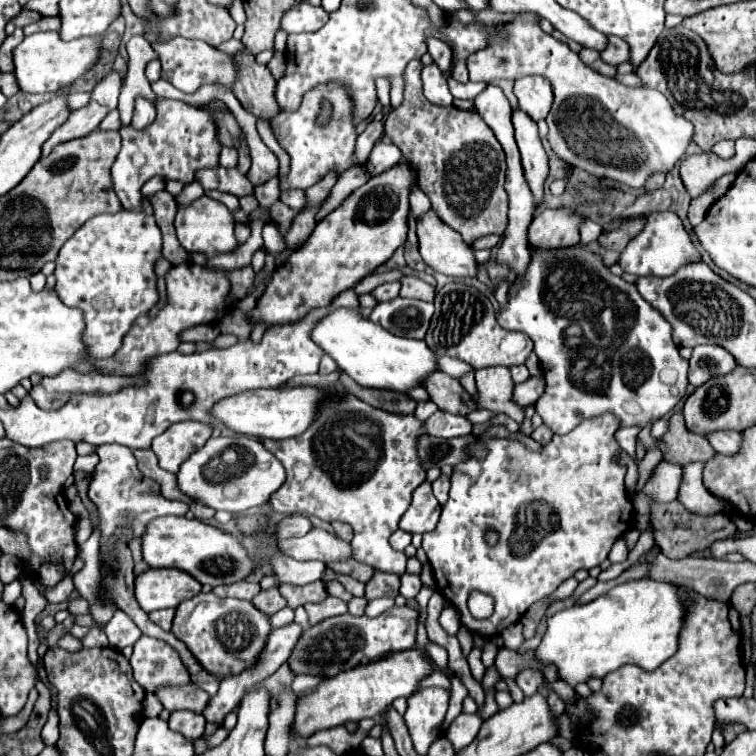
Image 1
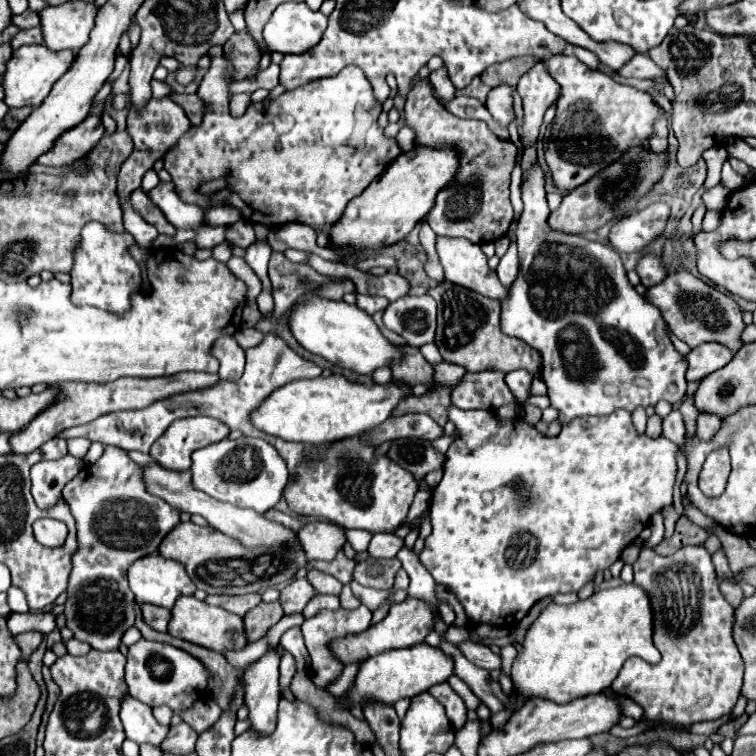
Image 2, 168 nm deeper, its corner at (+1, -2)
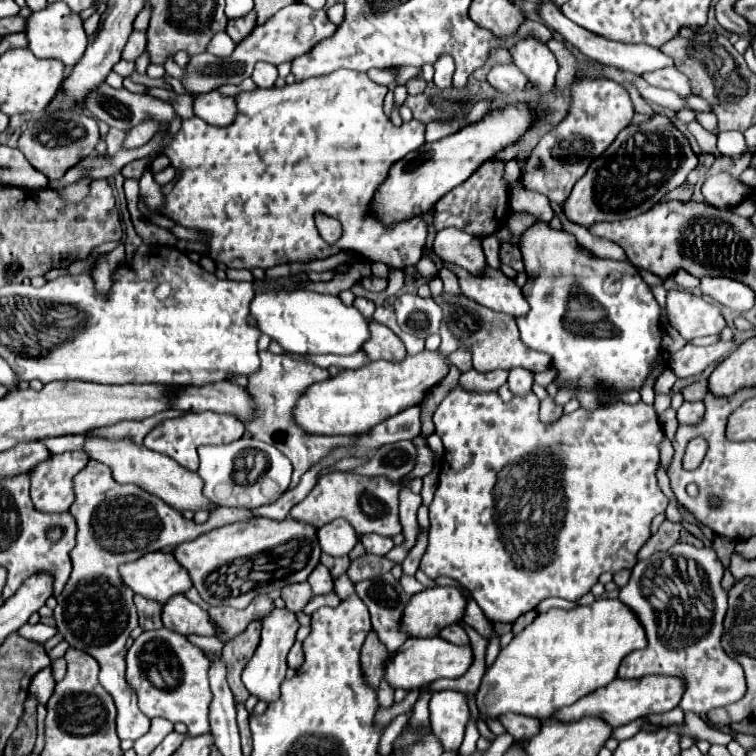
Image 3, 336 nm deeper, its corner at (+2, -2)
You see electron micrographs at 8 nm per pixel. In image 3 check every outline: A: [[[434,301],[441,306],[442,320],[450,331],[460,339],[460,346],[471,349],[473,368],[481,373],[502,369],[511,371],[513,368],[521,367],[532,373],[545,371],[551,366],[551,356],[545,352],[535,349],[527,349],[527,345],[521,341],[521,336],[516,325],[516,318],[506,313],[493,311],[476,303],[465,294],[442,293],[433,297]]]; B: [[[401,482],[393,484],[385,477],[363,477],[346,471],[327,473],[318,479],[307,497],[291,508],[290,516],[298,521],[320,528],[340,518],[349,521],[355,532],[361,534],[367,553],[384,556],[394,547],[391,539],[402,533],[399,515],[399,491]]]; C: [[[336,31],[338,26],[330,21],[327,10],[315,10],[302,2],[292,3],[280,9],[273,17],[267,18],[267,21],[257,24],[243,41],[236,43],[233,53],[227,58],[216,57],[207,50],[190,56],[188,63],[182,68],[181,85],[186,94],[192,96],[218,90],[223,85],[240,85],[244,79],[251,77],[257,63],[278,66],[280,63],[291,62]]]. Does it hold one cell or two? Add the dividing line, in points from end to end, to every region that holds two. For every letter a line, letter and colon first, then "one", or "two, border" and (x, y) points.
A: one
B: two, border (362, 535), (377, 533), (390, 538)
C: one

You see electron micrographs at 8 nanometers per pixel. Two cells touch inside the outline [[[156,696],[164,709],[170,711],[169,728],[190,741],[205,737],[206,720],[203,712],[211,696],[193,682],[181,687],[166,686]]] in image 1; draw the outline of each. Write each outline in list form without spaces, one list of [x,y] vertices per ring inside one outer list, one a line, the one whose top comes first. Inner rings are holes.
[[[193,682],[181,687],[166,686],[158,690],[156,696],[163,704],[164,709],[174,711],[192,711],[194,714],[203,714],[211,696]]]
[[[186,710],[170,712],[168,724],[171,730],[181,733],[190,741],[205,737],[206,720],[202,714]]]

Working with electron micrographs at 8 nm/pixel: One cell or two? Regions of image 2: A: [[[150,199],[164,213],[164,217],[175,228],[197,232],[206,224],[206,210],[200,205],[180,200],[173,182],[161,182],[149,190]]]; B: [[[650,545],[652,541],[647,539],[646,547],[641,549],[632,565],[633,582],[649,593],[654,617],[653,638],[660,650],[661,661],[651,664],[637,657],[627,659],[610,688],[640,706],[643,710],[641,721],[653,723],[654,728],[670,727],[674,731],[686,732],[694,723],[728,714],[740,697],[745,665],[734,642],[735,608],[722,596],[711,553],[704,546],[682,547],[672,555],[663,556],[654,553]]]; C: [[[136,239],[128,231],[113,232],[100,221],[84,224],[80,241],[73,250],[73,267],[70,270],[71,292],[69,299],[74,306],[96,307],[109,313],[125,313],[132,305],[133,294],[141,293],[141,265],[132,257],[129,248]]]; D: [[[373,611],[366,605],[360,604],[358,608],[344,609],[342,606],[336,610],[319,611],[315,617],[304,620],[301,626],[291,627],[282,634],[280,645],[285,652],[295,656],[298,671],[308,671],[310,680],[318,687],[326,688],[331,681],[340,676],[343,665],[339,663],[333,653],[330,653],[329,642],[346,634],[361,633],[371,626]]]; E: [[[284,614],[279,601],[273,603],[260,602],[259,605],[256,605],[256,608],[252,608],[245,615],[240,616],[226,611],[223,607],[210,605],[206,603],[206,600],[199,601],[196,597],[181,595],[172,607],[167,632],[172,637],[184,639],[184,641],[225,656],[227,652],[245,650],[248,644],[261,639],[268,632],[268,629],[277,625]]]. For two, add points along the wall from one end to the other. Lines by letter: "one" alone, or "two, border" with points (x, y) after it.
A: one
B: one
C: one
D: two, border (301, 626), (302, 638), (310, 658), (308, 670)
E: two, border (243, 616), (243, 627), (249, 643)

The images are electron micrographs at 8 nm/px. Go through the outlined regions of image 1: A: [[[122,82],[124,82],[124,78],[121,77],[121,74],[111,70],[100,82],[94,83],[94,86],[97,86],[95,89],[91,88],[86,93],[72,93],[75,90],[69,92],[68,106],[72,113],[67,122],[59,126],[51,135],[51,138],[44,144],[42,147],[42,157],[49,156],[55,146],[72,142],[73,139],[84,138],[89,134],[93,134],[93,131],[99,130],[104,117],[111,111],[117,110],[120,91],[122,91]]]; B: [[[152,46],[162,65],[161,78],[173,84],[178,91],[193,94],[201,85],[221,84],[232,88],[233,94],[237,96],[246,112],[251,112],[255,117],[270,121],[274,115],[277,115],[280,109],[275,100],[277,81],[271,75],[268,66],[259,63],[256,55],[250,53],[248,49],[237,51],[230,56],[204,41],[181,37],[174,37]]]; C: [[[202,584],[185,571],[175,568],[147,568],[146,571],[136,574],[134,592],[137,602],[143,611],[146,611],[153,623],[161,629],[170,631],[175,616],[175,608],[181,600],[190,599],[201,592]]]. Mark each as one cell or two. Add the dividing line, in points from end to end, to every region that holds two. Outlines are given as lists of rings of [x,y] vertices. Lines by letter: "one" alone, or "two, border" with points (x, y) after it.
A: two, border (90, 90), (90, 100), (88, 103), (85, 106), (72, 110)
B: two, border (231, 56), (230, 61), (234, 70), (232, 87)
C: two, border (174, 608), (160, 608), (147, 613)

